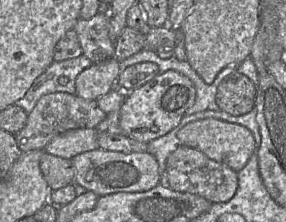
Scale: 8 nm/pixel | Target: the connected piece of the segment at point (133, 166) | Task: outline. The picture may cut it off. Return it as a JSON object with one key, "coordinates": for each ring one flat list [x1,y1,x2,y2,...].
{"coordinates":[[97,148,75,156,72,161,75,167,74,182,98,196,118,192,145,192,160,183,158,162,148,152,123,153]]}

